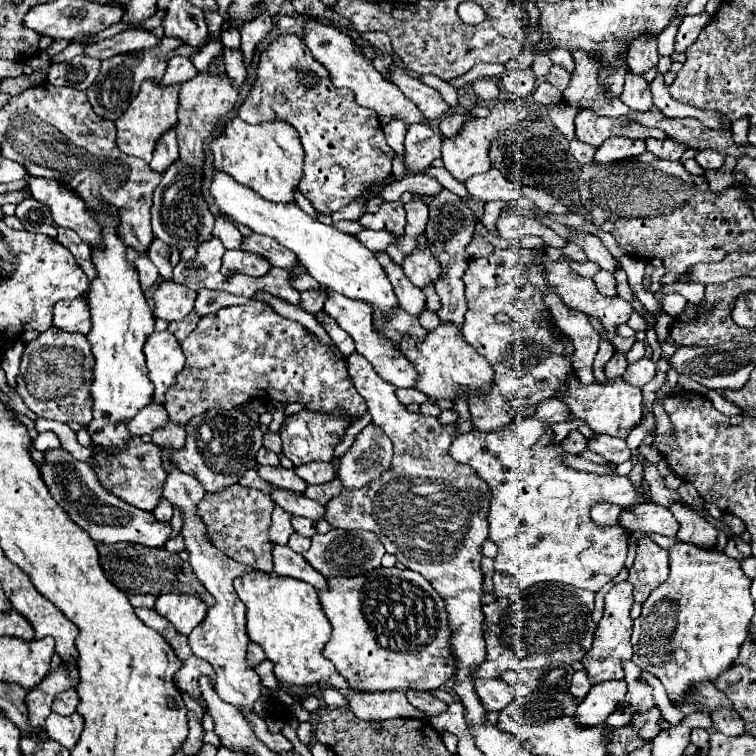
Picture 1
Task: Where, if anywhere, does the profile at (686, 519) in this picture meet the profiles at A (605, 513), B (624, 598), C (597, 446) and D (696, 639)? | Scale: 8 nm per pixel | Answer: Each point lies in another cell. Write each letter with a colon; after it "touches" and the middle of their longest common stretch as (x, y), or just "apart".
A: apart
B: apart
C: apart
D: touches (696, 544)

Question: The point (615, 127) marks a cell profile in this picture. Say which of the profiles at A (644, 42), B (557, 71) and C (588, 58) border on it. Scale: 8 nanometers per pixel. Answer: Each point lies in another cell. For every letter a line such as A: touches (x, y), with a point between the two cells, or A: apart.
A: apart
B: apart
C: touches (600, 114)

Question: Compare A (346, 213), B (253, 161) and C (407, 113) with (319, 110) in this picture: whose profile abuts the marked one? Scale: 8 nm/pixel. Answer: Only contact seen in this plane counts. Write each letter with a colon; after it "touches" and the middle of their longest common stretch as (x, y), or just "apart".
A: touches (345, 205)
B: touches (290, 125)
C: touches (334, 84)

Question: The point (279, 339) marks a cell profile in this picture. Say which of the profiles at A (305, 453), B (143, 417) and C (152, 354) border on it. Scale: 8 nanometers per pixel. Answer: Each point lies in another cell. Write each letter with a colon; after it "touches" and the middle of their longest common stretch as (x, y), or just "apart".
A: touches (332, 412)
B: touches (165, 410)
C: touches (177, 373)

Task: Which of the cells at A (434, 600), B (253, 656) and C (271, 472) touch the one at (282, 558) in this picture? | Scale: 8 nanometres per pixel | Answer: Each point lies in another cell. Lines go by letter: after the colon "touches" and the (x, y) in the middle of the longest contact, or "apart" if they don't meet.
A: touches (326, 586)
B: apart
C: apart

